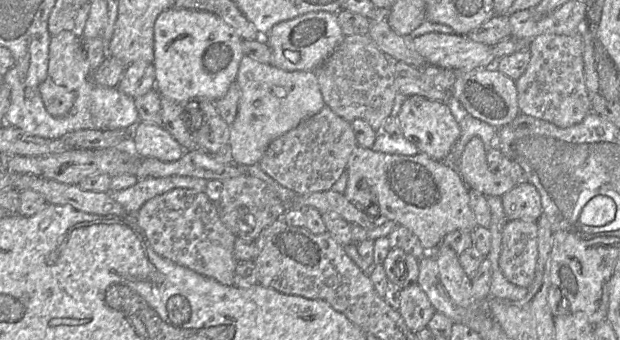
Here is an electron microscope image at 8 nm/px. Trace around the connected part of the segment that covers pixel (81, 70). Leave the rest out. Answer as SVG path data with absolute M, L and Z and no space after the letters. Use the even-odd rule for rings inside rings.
M70 31L52 36L48 53L48 77L57 85L76 92L91 76L82 37Z

